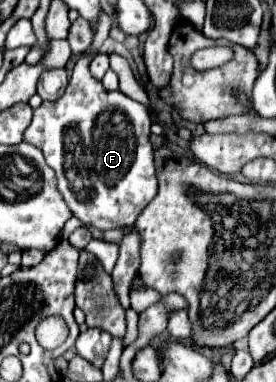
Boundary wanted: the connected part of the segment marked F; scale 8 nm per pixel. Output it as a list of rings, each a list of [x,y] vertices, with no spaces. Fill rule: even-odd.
[[[90,46],[76,62],[66,94],[56,102],[42,102],[40,108],[34,110],[32,124],[26,130],[26,142],[38,146],[44,152],[46,164],[52,166],[58,178],[58,190],[64,196],[72,214],[98,230],[112,230],[132,226],[138,214],[148,206],[148,202],[156,196],[156,168],[154,168],[154,148],[150,142],[150,114],[144,104],[128,98],[126,94],[114,90],[104,90],[102,82],[92,78],[90,74],[90,58],[98,52]]]

